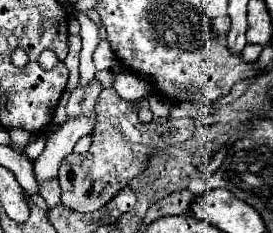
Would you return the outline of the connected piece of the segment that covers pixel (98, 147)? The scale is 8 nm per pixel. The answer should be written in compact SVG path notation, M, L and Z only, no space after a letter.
M104 89L98 101L98 121L92 131L92 145L84 155L66 155L60 163L60 189L62 203L74 211L90 213L106 205L122 187L130 183L142 167L146 167L148 157L166 145L182 143L194 133L192 119L168 119L166 123L140 123L138 113L128 109L128 103L114 91Z

